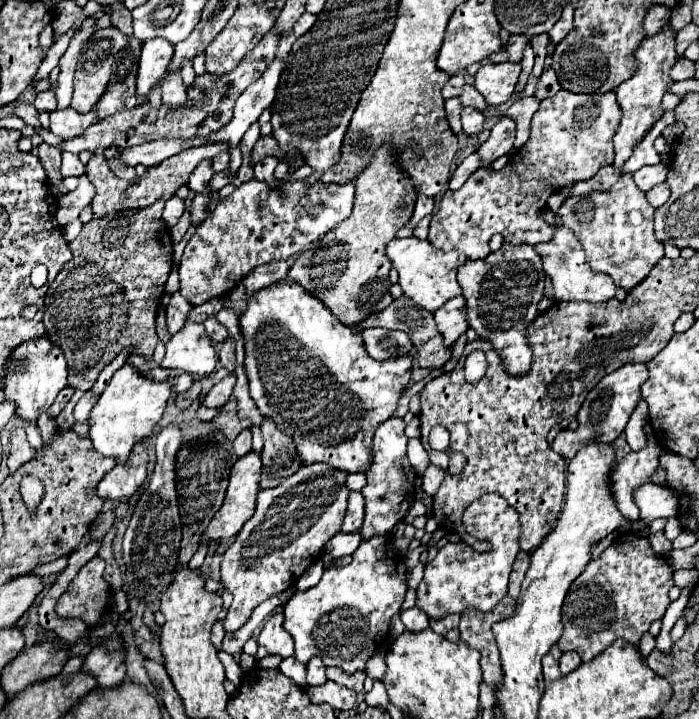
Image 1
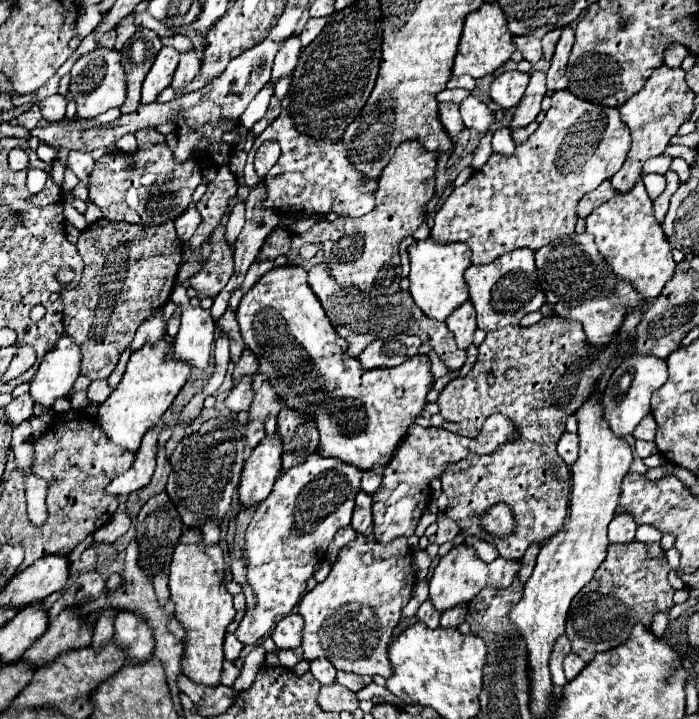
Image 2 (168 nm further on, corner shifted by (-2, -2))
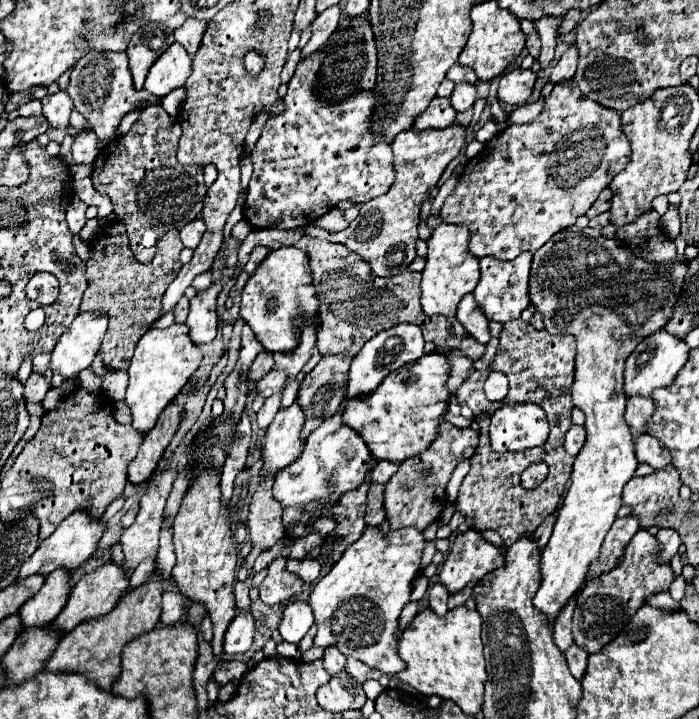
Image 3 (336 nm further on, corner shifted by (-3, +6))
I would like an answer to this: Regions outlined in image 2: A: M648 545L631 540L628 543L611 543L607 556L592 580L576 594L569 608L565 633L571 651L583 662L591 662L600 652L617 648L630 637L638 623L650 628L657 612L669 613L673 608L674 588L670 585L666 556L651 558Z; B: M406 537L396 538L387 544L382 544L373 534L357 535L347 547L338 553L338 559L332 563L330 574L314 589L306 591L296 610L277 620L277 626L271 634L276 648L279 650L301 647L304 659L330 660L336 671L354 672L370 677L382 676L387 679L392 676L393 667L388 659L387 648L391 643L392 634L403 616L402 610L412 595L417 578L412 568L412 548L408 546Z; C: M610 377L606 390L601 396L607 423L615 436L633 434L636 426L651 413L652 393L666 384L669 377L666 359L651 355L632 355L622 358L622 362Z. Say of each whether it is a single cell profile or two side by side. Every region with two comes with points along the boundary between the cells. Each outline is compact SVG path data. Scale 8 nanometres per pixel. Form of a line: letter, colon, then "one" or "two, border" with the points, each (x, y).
A: one
B: two, border (296, 609), (302, 618), (301, 646)
C: one

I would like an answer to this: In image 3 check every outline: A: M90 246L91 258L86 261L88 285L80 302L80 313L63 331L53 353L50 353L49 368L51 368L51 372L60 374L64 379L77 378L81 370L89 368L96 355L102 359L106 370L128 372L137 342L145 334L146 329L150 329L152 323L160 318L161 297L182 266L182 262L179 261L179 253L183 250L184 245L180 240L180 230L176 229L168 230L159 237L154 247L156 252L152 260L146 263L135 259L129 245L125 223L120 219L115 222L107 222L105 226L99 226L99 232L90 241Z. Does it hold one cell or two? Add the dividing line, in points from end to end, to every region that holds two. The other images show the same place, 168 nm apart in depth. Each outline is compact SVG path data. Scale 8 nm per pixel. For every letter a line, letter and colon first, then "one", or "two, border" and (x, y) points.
A: two, border (80, 313), (99, 311), (107, 316), (107, 326), (98, 347), (98, 354)

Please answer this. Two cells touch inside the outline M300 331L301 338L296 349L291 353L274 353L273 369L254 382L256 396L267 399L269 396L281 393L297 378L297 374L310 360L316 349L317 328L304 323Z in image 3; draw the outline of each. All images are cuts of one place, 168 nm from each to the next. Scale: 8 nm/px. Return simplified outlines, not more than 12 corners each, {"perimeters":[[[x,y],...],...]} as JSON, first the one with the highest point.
{"perimeters":[[[304,323],[293,352],[274,353],[273,369],[297,378],[316,349],[317,328]],[[272,369],[254,382],[256,396],[282,392],[283,371]]]}

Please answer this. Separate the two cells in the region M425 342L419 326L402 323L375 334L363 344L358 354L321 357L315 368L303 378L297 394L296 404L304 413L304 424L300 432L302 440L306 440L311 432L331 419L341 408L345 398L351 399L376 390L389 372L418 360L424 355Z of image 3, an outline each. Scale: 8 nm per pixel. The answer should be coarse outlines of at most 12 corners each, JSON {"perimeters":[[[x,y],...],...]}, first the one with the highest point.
{"perimeters":[[[415,324],[367,340],[348,369],[346,399],[376,390],[424,355]],[[352,354],[323,356],[299,386],[306,440],[338,412]]]}

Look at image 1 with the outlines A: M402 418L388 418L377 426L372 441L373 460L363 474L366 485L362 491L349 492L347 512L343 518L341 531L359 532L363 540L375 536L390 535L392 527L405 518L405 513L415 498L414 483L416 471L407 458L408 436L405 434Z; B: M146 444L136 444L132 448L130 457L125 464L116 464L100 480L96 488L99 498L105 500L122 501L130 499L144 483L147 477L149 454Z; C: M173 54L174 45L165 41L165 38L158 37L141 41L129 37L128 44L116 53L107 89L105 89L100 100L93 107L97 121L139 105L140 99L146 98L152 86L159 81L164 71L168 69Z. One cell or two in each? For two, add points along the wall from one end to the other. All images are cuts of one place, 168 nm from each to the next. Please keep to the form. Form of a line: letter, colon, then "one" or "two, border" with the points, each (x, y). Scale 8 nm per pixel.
A: two, border (361, 491), (360, 493), (364, 500), (364, 515), (359, 531)
B: one
C: two, border (141, 41), (135, 76), (136, 95), (140, 98)

